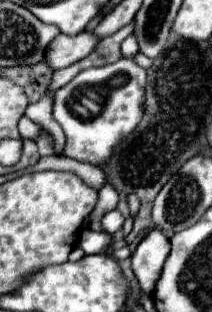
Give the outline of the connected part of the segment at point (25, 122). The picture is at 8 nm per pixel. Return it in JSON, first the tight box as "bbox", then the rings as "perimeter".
{"bbox":[18,117,42,139],"perimeter":[[[22,117],[20,123],[18,123],[18,127],[20,127],[20,135],[22,135],[24,139],[36,139],[36,137],[42,133],[42,127],[40,127],[38,123],[30,121],[28,117]]]}

